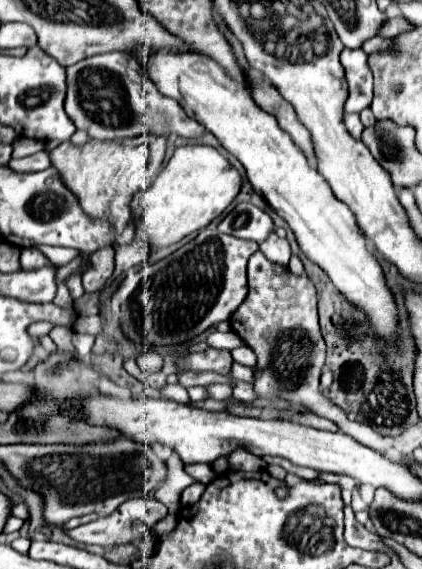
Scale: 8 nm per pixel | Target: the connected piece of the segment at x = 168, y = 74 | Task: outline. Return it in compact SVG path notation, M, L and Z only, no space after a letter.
M143 46L135 52L135 58L143 64L147 78L163 96L177 100L191 118L203 124L245 166L255 192L289 224L301 252L327 272L349 302L363 308L375 334L393 340L397 334L395 298L387 288L379 262L367 250L365 236L359 232L353 212L335 198L329 184L309 166L303 152L279 128L277 120L263 112L251 100L249 90L229 78L223 66L209 56L195 50L179 52L177 48L153 50L151 46Z

